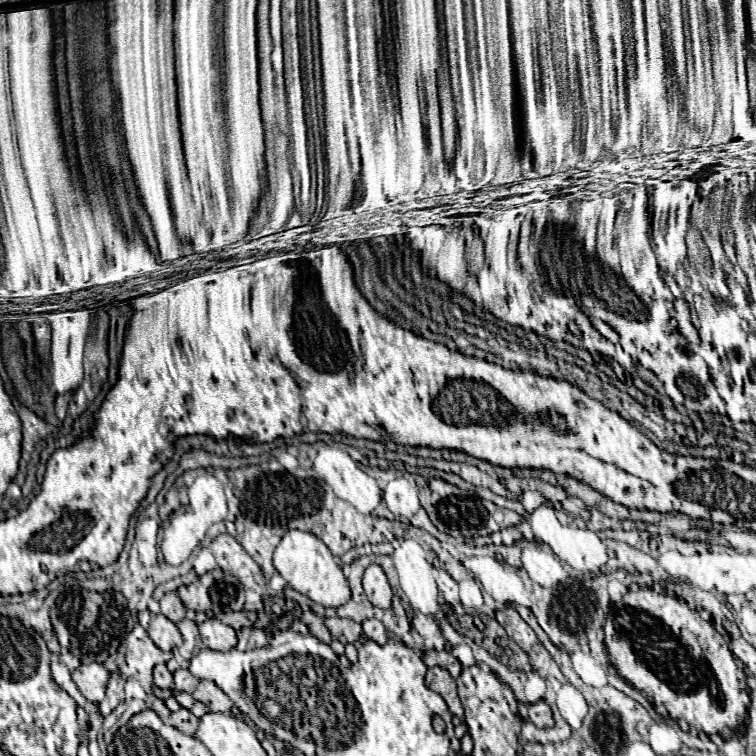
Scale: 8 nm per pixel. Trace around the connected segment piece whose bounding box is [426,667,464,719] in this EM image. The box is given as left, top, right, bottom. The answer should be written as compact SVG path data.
M432 667L426 673L426 687L430 687L432 691L436 691L438 695L442 695L442 699L446 701L448 709L456 715L456 717L464 717L462 711L462 703L458 699L458 691L456 691L456 681L450 677L450 673L446 669L440 667Z

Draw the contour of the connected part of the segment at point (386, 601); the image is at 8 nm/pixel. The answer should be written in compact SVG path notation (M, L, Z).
M370 565L364 573L364 591L372 605L380 609L388 609L392 605L392 587L378 565Z

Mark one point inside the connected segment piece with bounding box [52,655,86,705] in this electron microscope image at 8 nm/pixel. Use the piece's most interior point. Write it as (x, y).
(61, 675)

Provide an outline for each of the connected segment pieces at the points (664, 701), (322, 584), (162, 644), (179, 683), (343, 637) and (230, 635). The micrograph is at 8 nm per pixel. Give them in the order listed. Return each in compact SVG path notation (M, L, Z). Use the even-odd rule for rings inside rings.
M650 587L632 589L624 595L622 603L610 609L604 633L610 663L616 667L620 677L630 681L636 689L640 689L652 701L652 705L664 705L672 719L684 719L688 725L702 729L708 737L736 737L736 729L748 711L746 705L750 701L746 693L744 671L732 657L726 639L712 627L712 623L704 621L698 611L688 609L686 601L680 601L678 597L666 593L656 593ZM614 633L620 635L620 641L614 639Z
M288 531L274 551L274 567L284 577L284 581L298 593L310 597L322 607L340 607L350 601L350 587L342 575L342 567L336 563L330 549L312 533Z
M145 610L138 615L139 623L148 631L150 639L166 653L170 653L174 647L178 647L182 644L182 635L178 630L178 627L168 619L164 617L162 613L154 615L150 611Z
M180 667L180 669L174 671L174 683L176 683L176 691L194 693L194 689L198 685L198 679L186 667Z
M332 617L332 619L326 619L326 627L330 629L332 637L336 637L344 645L354 643L362 635L362 627L358 623L354 623L352 619Z
M206 619L204 623L198 625L200 629L200 637L202 643L208 649L214 651L230 651L232 647L236 647L236 633L230 625L224 625L218 619Z

